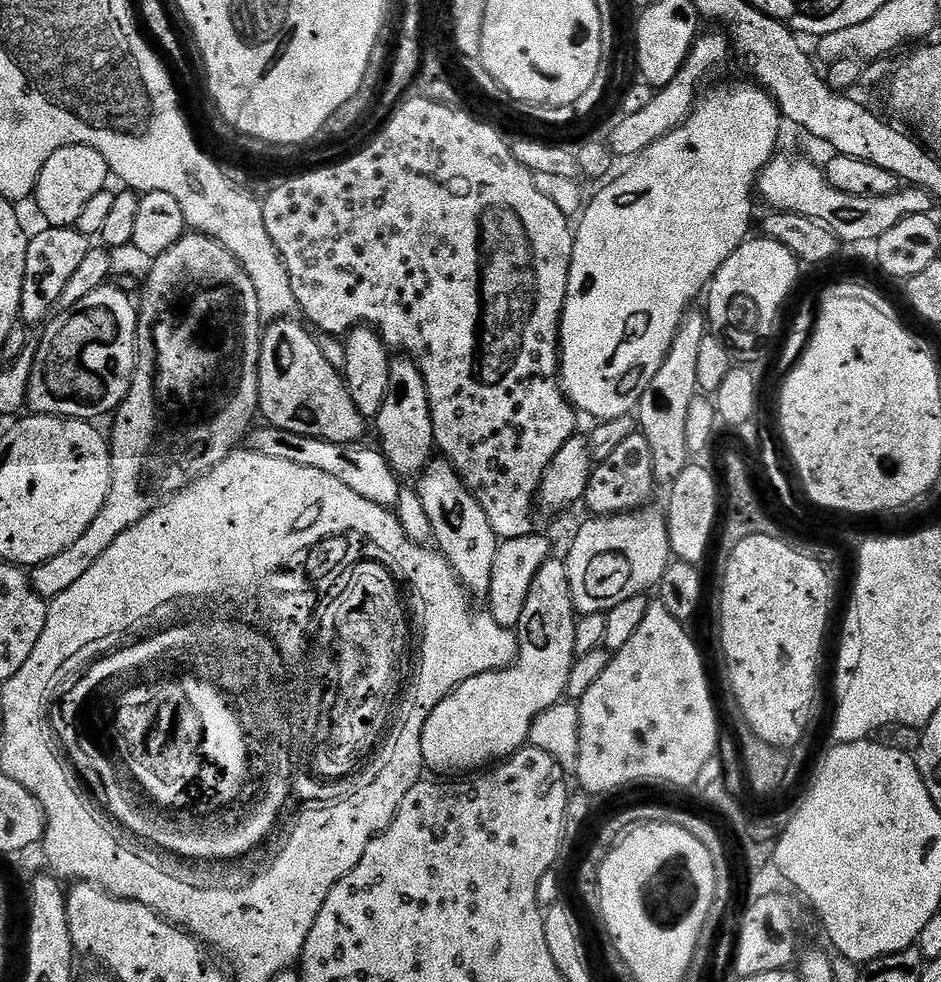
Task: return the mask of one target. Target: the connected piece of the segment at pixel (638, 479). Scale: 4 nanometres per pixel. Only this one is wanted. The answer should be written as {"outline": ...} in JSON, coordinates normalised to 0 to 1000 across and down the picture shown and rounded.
{"outline":[[[683,439],[670,442],[670,446],[657,453],[644,466],[644,470],[632,474],[629,486],[621,500],[620,516],[625,516],[630,526],[657,525],[660,521],[674,521],[690,512],[693,497],[698,496],[695,487],[695,470],[691,462],[691,450]]]}

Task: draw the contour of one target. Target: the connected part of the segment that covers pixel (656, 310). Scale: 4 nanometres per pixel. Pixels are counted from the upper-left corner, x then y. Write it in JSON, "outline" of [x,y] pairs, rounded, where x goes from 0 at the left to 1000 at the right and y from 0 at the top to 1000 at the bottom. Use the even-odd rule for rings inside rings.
{"outline":[[[769,86],[766,90],[757,90],[752,95],[745,97],[740,103],[740,109],[736,110],[727,122],[726,126],[722,130],[715,130],[712,136],[708,136],[699,145],[695,145],[688,151],[685,155],[680,156],[671,164],[672,171],[667,171],[659,180],[656,181],[651,187],[646,187],[633,201],[624,205],[623,211],[620,213],[618,219],[615,221],[614,227],[610,232],[610,243],[608,245],[608,266],[606,267],[606,283],[604,284],[604,294],[601,295],[601,308],[599,309],[599,319],[595,325],[595,389],[599,397],[600,403],[608,411],[609,415],[621,420],[625,424],[630,424],[630,429],[637,430],[639,428],[651,428],[652,426],[661,426],[668,423],[679,412],[682,401],[691,393],[691,389],[695,385],[695,381],[699,381],[699,377],[704,373],[704,369],[708,365],[708,360],[712,356],[712,352],[716,348],[716,340],[723,335],[723,329],[727,326],[728,318],[732,317],[736,313],[735,304],[740,300],[747,298],[756,289],[758,283],[763,279],[763,275],[772,267],[772,263],[776,263],[776,259],[780,259],[780,255],[784,255],[786,249],[792,244],[796,243],[797,237],[795,236],[799,232],[799,200],[801,204],[801,192],[804,190],[808,182],[808,176],[811,175],[812,170],[820,164],[821,159],[826,158],[827,151],[825,146],[829,143],[829,126],[831,127],[831,119],[829,117],[829,111],[825,108],[825,103],[812,93],[811,90],[799,86]]]}

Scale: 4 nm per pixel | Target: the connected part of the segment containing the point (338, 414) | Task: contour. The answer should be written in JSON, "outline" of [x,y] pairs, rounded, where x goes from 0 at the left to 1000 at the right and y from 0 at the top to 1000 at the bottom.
{"outline":[[[303,324],[286,329],[283,337],[279,339],[276,347],[276,420],[278,424],[282,424],[284,431],[291,436],[299,436],[300,438],[308,438],[312,442],[321,442],[322,444],[333,444],[339,448],[345,448],[346,450],[355,450],[356,452],[377,452],[386,449],[387,444],[387,432],[389,432],[389,425],[379,418],[376,413],[376,409],[372,405],[370,400],[370,394],[366,392],[366,384],[357,375],[352,371],[350,364],[340,354],[340,346],[337,343],[332,343],[333,339],[328,337],[322,329],[313,330],[313,325]]]}

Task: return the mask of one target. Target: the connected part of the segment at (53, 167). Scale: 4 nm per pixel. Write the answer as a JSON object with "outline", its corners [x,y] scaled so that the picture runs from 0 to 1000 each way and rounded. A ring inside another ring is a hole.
{"outline":[[[71,147],[66,149],[45,169],[43,180],[38,183],[38,195],[36,205],[38,212],[43,215],[46,226],[53,232],[75,232],[83,226],[83,221],[87,219],[87,214],[100,198],[112,195],[116,190],[117,176],[113,161],[104,157],[90,147]]]}

